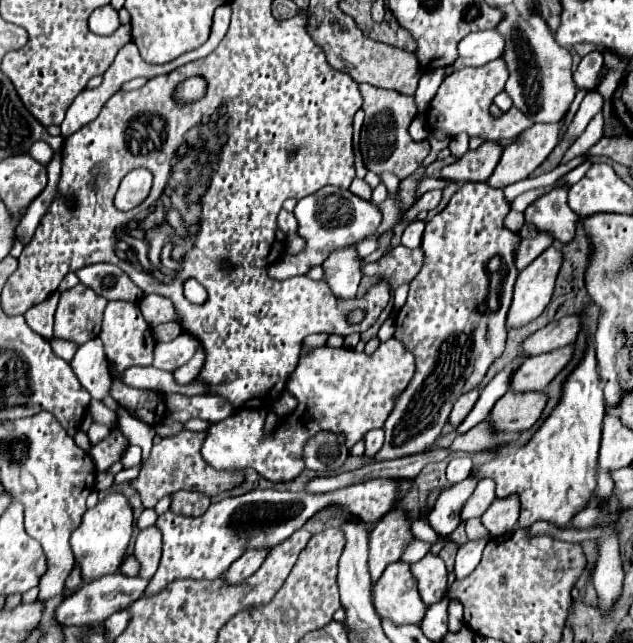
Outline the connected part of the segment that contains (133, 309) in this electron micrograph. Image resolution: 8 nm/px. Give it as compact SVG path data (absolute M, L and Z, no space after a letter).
M109 302L105 308L105 318L103 318L103 328L101 328L99 338L103 340L107 360L117 360L117 362L109 362L113 364L113 370L117 374L125 372L131 366L151 366L153 364L155 340L153 340L151 328L141 316L137 302Z

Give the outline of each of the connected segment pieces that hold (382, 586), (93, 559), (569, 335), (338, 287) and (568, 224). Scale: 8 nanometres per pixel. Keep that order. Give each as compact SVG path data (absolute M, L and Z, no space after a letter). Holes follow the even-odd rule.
M401 562L387 566L379 582L373 586L373 604L381 618L391 618L395 624L419 624L427 610L427 606L419 598L417 580L413 578L409 564L401 564Z
M111 492L103 500L99 500L93 508L87 508L79 528L71 534L71 550L81 566L83 578L95 580L105 574L117 572L121 562L125 560L125 552L131 542L131 532L133 532L133 508L123 494ZM89 572L101 572L101 574L91 574L89 578Z
M579 314L565 316L557 322L547 324L543 330L535 332L533 336L529 336L521 344L521 352L525 352L527 356L535 356L535 354L543 354L543 352L551 352L555 348L567 346L577 340L579 330L581 330L581 316Z
M355 246L331 252L323 264L323 270L325 270L325 282L331 286L335 296L355 298L361 280L359 254Z
M555 188L525 210L525 222L547 232L553 240L569 244L575 238L579 216L567 206L567 190Z

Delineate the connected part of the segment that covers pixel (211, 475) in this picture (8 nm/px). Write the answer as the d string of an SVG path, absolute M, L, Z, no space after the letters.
M181 430L177 436L163 438L159 444L153 446L149 460L143 462L139 478L135 482L131 482L133 488L141 494L141 502L145 508L153 508L163 496L169 496L179 490L191 490L191 492L215 496L219 492L227 492L245 482L243 470L215 470L203 460L201 446L203 446L205 438L207 438L205 432Z

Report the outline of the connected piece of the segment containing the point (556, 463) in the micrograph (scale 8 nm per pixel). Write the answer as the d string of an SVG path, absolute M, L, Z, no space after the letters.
M591 344L583 362L573 370L573 374L563 384L563 398L557 404L557 408L551 412L551 416L543 422L543 426L533 434L531 442L517 452L509 456L493 458L491 462L483 466L473 466L471 476L477 480L491 478L495 480L495 494L497 498L507 498L511 494L519 496L521 502L521 514L519 524L531 526L539 520L555 524L557 528L567 528L577 512L589 506L589 500L595 494L597 486L597 454L601 444L601 424L605 416L605 402L603 402L603 390L597 374L597 362L595 362L595 346Z

